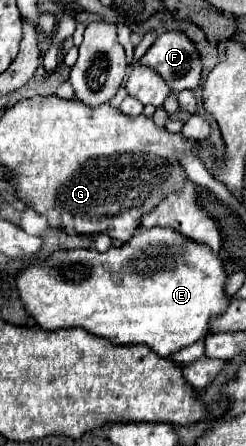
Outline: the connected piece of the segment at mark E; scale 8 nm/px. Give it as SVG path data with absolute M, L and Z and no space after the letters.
M145 229L127 245L111 247L105 253L95 249L57 249L47 259L35 261L17 271L17 289L23 309L41 329L83 327L91 335L105 337L115 345L147 345L161 357L201 341L209 335L209 319L229 305L223 293L225 267L209 247L197 245L173 229Z

